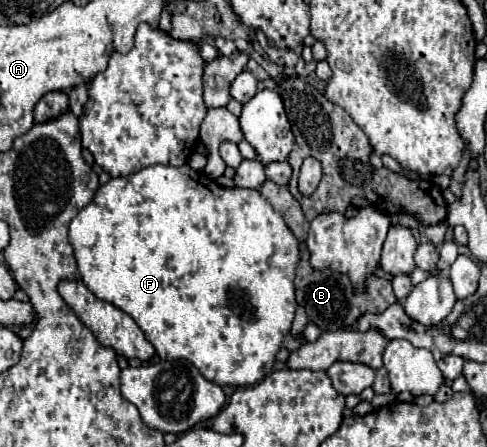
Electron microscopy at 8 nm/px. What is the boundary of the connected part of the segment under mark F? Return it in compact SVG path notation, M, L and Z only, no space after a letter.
M188 164L146 166L136 174L110 178L106 184L102 184L96 190L92 202L84 206L70 222L70 244L74 248L78 272L82 276L82 282L88 286L88 290L92 290L98 298L126 310L142 328L146 338L154 344L162 360L174 360L174 358L190 360L206 380L220 386L252 386L272 372L276 352L280 350L284 336L290 332L294 312L296 312L294 270L296 270L300 250L298 250L298 240L288 230L282 216L274 212L274 208L260 196L258 190L244 190L236 186L224 188L216 180L208 180L204 172L192 170Z

